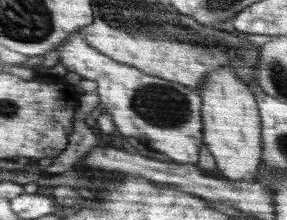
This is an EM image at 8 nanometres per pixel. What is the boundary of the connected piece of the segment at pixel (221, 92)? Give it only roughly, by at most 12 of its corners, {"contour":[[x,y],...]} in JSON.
{"contour":[[228,66],[212,70],[203,142],[221,176],[254,181],[262,164],[255,95]]}

